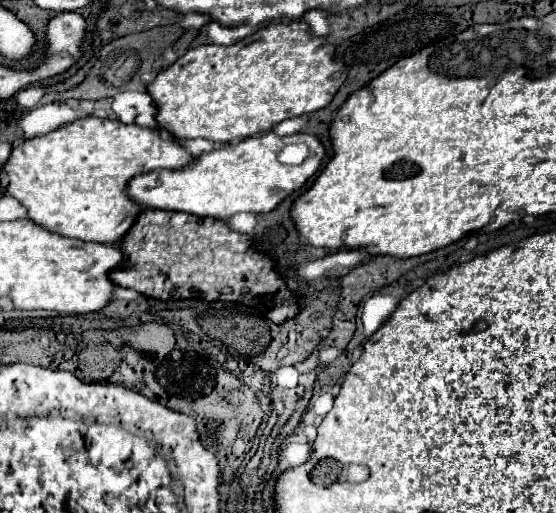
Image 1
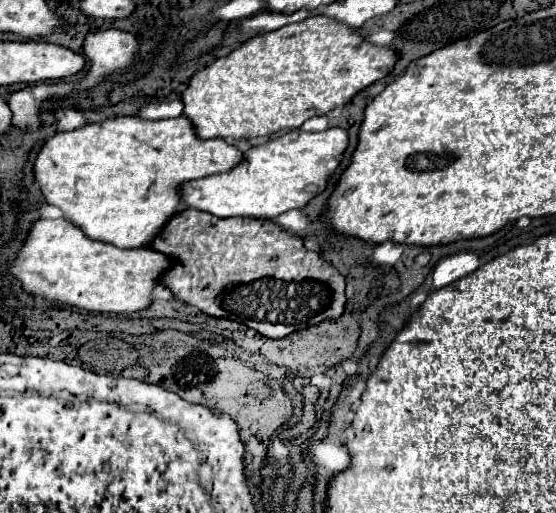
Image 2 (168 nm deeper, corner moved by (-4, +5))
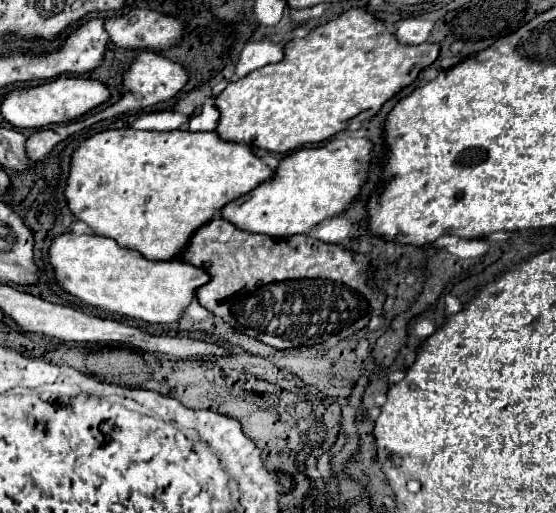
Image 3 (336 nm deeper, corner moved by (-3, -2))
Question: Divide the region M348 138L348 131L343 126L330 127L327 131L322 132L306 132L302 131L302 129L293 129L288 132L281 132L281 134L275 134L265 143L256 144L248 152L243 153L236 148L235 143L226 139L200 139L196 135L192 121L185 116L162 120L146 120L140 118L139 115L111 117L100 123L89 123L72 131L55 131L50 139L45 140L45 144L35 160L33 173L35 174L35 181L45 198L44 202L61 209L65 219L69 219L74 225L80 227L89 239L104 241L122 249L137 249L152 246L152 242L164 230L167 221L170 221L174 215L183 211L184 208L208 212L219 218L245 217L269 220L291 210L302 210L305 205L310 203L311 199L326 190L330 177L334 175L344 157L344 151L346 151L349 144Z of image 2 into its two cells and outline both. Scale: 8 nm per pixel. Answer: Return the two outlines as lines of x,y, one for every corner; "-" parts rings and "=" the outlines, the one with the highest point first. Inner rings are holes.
137,116
111,117
72,131
53,133
40,150
34,174
45,203
59,208
65,219
82,229
89,239
122,249
152,246
167,221
185,208
183,184
209,175
229,173
243,164
245,153
226,139
200,139
188,117
146,120
=
343,126
327,131
306,132
293,129
275,134
263,144
245,153
243,164
229,173
209,175
183,184
185,208
208,212
219,218
245,217
275,219
291,210
302,210
311,199
326,190
330,177
338,169
349,144

